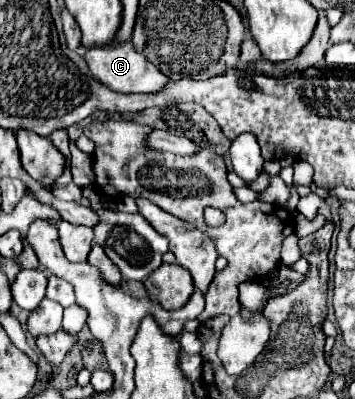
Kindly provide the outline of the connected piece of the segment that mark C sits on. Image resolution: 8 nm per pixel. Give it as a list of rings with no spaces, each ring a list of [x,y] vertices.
[[[132,42],[92,46],[84,54],[84,60],[86,60],[92,76],[98,82],[102,82],[104,86],[108,86],[110,90],[114,90],[114,92],[122,92],[122,94],[150,94],[150,92],[162,90],[162,86],[166,86],[166,82],[168,82],[168,78],[152,62],[148,62],[142,54],[138,54],[134,50]]]

